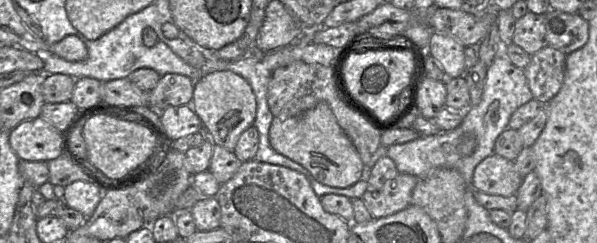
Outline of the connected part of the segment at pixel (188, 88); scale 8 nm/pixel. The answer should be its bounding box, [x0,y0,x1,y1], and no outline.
[149,73,195,111]

